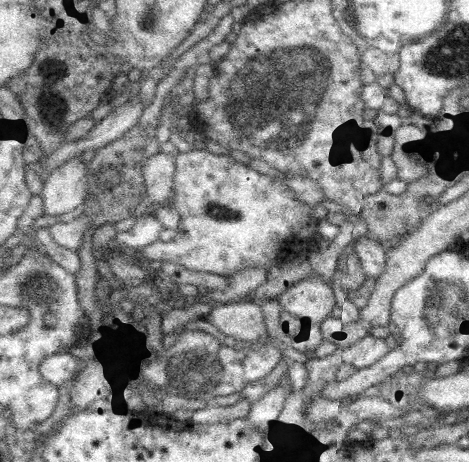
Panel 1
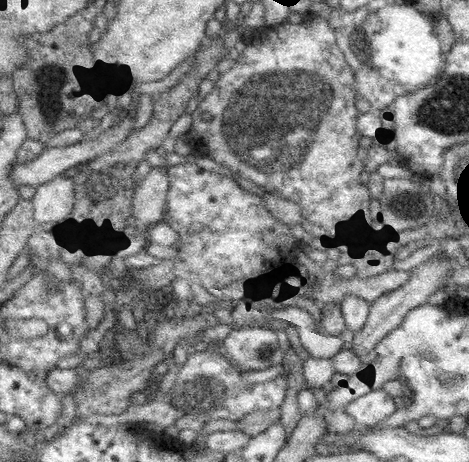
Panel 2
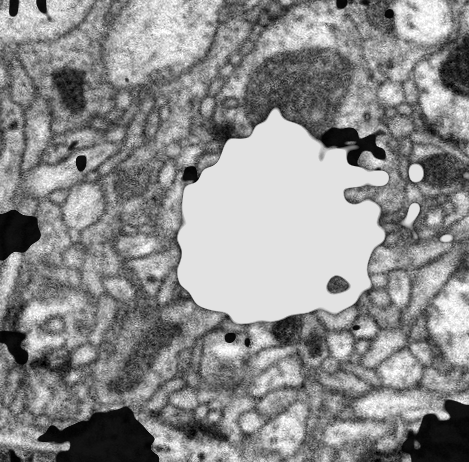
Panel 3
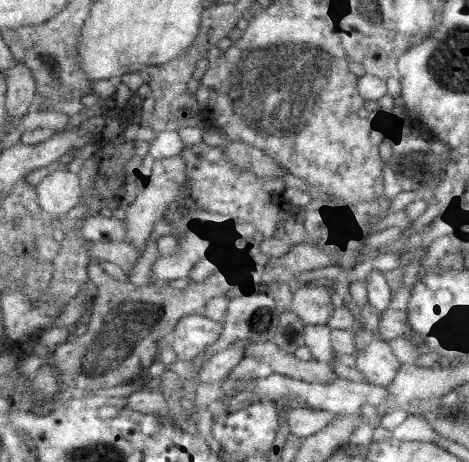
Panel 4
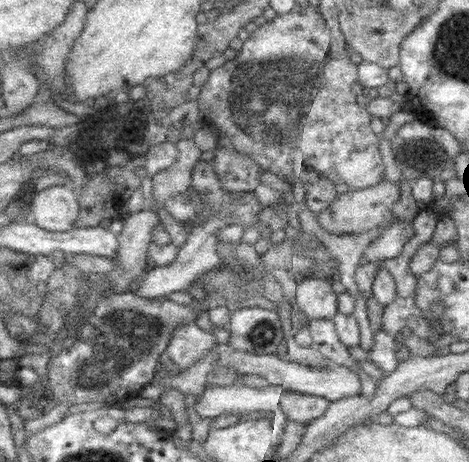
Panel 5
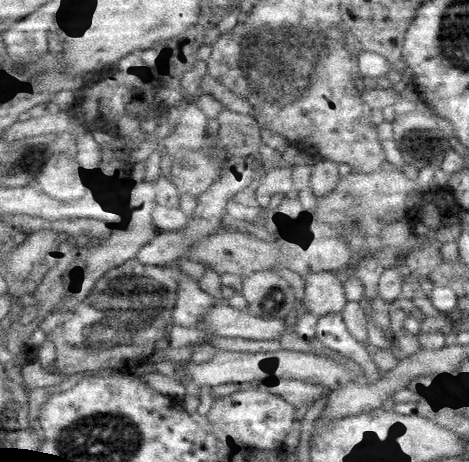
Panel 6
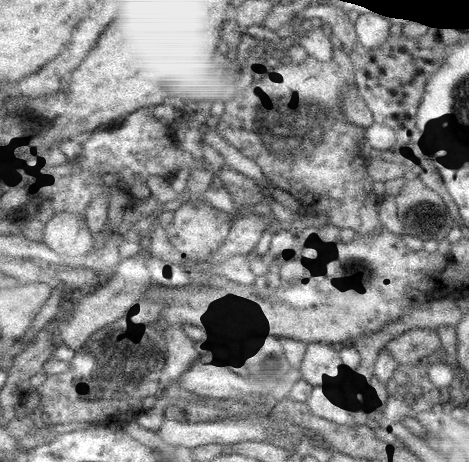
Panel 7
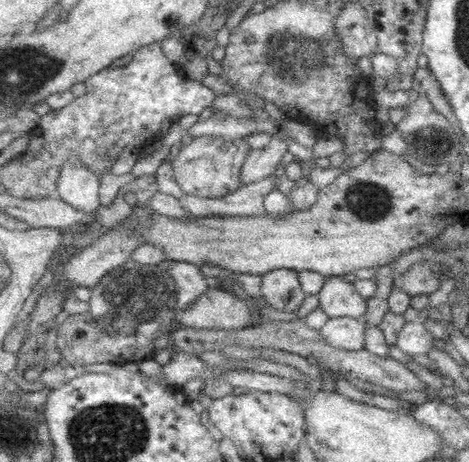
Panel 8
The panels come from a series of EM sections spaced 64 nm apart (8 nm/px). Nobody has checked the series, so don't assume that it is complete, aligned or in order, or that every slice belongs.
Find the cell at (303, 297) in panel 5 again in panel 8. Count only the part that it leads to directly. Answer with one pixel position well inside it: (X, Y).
(340, 299)

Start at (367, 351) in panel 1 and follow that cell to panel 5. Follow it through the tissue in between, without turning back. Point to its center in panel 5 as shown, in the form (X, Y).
(385, 354)

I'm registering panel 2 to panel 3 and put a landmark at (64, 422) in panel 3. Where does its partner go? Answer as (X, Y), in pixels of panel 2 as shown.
(38, 424)

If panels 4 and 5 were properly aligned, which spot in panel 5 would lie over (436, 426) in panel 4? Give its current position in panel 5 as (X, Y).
(438, 414)

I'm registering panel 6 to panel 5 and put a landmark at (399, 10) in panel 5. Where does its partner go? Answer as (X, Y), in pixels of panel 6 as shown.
(403, 0)

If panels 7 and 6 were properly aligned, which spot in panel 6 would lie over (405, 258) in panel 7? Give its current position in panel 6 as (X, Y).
(403, 184)

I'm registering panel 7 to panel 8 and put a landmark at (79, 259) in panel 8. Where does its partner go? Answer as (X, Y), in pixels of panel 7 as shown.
(66, 319)

